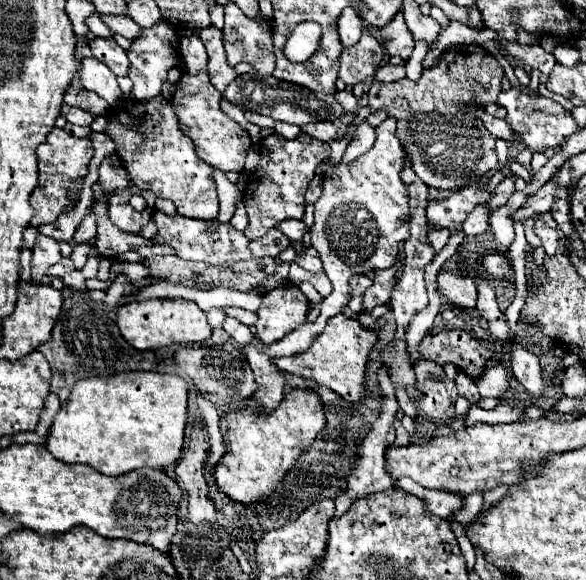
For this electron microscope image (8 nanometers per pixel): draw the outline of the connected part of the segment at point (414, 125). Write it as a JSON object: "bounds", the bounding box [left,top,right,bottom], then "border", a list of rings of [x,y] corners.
{"bounds":[368,44,504,190],"border":[[[480,44],[456,46],[444,52],[434,68],[424,70],[422,78],[414,84],[408,78],[390,84],[374,82],[368,90],[368,104],[372,112],[384,108],[390,116],[398,118],[398,138],[412,160],[416,176],[426,186],[458,190],[498,170],[498,158],[494,150],[496,136],[486,134],[484,126],[476,126],[476,118],[456,112],[456,102],[472,102],[480,108],[496,102],[502,92],[502,76],[504,72],[496,58]]]}

